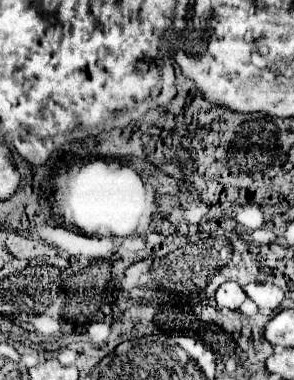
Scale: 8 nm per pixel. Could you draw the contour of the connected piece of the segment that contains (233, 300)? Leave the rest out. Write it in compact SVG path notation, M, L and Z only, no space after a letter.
M223 283L219 289L217 289L217 295L215 295L215 301L219 307L225 307L225 309L231 309L231 311L237 311L239 305L247 299L245 291L241 289L241 285L237 283Z

